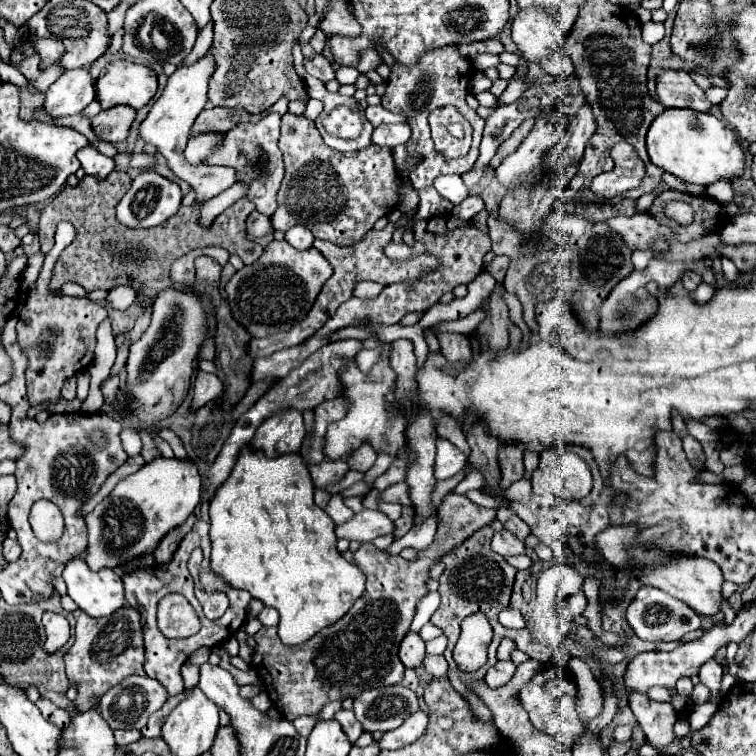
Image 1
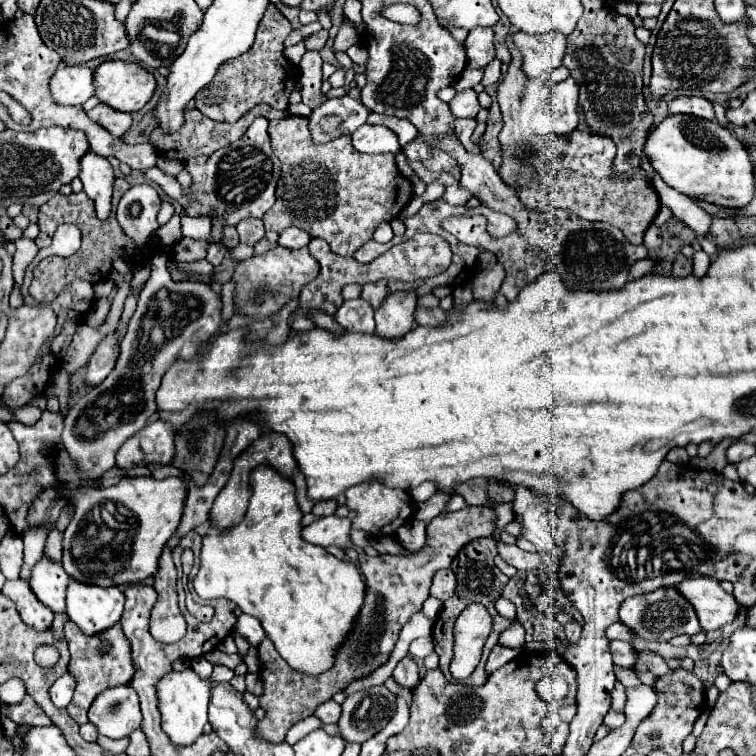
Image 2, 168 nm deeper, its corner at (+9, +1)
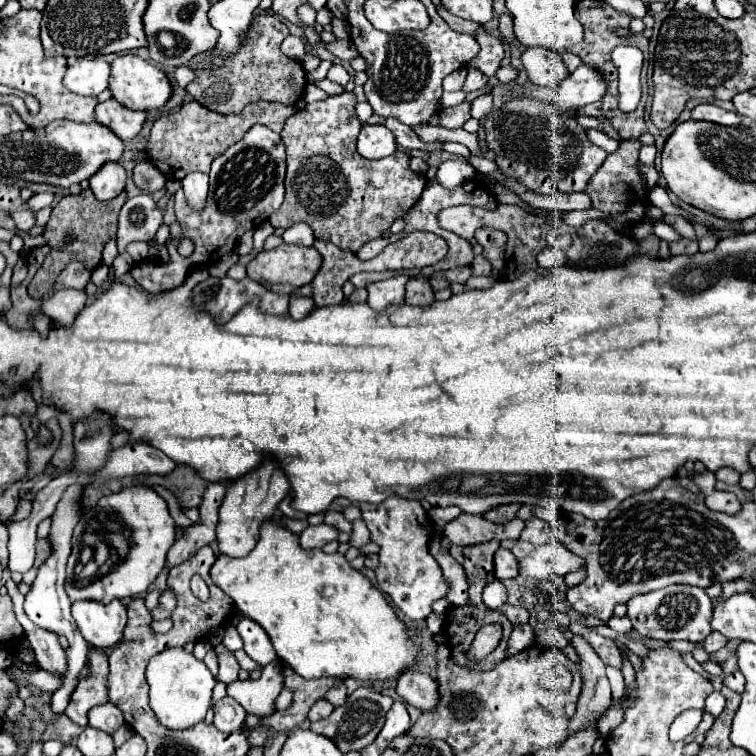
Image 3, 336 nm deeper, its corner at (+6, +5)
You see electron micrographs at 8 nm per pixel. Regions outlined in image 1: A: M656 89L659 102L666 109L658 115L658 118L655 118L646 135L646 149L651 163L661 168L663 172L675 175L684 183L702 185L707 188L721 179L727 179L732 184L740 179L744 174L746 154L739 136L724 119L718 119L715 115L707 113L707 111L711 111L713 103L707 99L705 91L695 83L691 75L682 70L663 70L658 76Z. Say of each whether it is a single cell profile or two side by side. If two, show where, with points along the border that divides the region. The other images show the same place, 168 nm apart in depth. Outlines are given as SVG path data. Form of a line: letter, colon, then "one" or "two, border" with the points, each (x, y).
A: two, border (666, 108), (685, 107), (706, 113)

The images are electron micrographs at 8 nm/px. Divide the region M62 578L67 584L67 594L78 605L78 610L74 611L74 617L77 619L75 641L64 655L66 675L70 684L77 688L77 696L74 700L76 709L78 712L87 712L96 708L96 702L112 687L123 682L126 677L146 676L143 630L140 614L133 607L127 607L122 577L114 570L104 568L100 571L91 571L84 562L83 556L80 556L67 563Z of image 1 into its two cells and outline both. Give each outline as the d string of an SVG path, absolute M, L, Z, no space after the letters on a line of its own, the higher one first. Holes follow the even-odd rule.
M83 556L67 563L62 573L62 578L67 584L69 597L78 605L78 610L82 610L89 617L95 619L110 617L117 610L127 607L122 577L117 575L114 570L108 568L100 571L91 571L87 563L84 562Z
M133 607L119 609L113 616L99 619L76 610L74 617L77 619L75 641L64 655L64 662L67 678L77 688L74 705L78 712L87 712L96 708L96 702L126 677L146 676L143 630L140 614Z

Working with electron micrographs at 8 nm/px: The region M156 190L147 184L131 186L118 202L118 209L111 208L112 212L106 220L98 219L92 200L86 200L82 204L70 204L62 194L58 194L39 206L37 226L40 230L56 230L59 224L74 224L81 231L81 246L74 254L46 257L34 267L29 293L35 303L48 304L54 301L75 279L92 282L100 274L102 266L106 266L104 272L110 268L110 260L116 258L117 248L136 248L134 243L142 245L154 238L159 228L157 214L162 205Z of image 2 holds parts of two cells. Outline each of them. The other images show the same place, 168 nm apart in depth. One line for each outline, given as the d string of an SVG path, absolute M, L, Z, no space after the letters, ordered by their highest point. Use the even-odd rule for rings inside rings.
M147 184L131 186L118 202L116 219L119 226L137 245L154 238L159 228L157 214L162 200L156 190Z
M62 194L54 196L52 200L39 207L37 226L40 230L56 230L59 224L74 224L81 231L81 246L74 254L46 257L34 267L29 293L36 304L48 304L54 301L75 279L92 282L100 274L102 266L106 266L104 272L110 268L110 260L116 258L117 248L136 248L135 242L131 241L130 237L123 233L122 226L119 226L116 219L117 210L114 208L111 208L112 212L108 215L108 219L99 220L92 200L86 200L82 204L70 204Z

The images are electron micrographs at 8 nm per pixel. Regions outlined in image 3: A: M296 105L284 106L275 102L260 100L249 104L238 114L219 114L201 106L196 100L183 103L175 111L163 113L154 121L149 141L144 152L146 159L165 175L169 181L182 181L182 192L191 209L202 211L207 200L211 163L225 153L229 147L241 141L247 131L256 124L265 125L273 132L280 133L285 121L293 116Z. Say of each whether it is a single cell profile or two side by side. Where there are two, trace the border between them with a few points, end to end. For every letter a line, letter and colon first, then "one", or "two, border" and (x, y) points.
A: two, border (207, 173), (197, 170), (190, 171), (181, 180)

